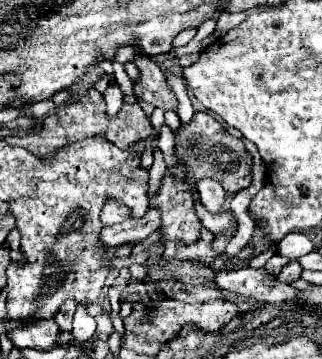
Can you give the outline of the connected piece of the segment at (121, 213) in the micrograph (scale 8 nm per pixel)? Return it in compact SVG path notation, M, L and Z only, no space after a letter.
M108 198L104 202L104 208L102 208L102 214L100 214L100 222L102 226L114 226L114 224L120 224L124 220L130 220L132 218L132 210L116 200L116 198Z

